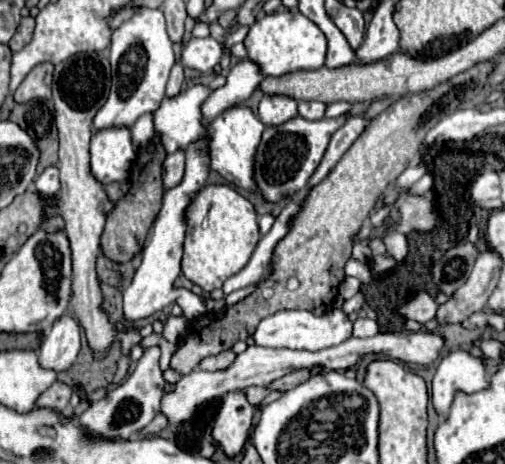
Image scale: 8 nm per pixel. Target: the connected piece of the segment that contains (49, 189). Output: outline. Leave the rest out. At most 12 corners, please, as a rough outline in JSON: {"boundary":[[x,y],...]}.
{"boundary":[[58,166],[38,176],[34,188],[46,200],[60,192]]}

